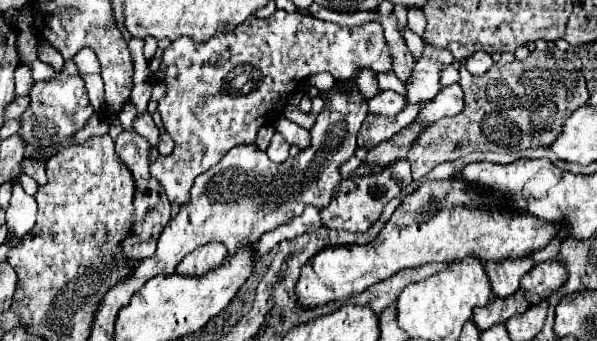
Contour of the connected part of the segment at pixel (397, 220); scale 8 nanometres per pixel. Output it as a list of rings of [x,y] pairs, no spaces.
[[[454,178],[430,180],[404,198],[396,208],[396,214],[392,214],[370,244],[324,248],[310,258],[302,266],[296,284],[298,306],[308,310],[332,300],[348,300],[404,268],[418,268],[432,262],[456,262],[468,256],[474,256],[480,262],[524,258],[544,248],[556,234],[556,224],[530,214],[490,214],[490,210],[482,210],[482,194],[470,184],[454,182]]]

